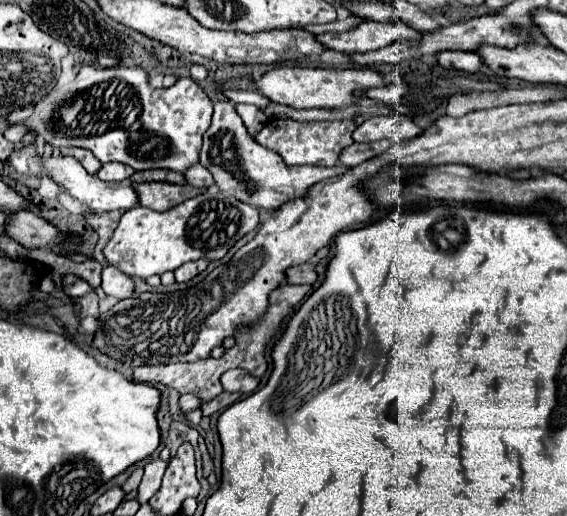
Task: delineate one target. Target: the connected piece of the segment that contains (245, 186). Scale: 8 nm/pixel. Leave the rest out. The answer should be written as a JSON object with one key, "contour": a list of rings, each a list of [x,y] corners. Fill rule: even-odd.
{"contour":[[[228,100],[214,104],[212,126],[204,134],[200,164],[212,172],[212,176],[222,192],[236,196],[240,202],[268,208],[268,210],[274,210],[292,198],[304,196],[312,184],[316,184],[324,178],[330,178],[330,176],[338,176],[346,170],[346,166],[322,168],[322,166],[288,166],[288,164],[284,164],[284,160],[276,152],[266,150],[246,132],[246,126],[244,126],[240,114],[236,112],[234,104]]]}

